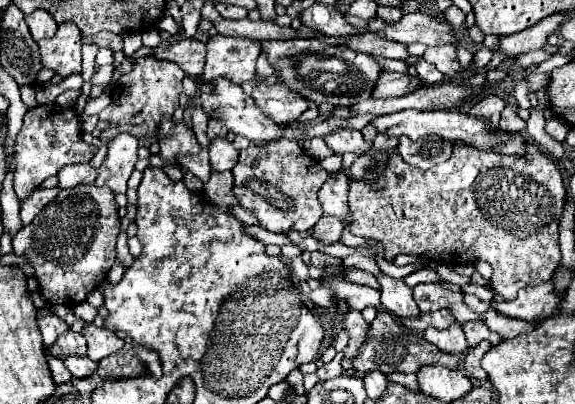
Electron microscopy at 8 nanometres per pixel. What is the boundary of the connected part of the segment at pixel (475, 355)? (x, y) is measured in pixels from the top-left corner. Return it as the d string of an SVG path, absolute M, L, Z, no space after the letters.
M481 340L475 348L471 348L467 354L465 354L465 358L463 358L463 370L467 372L467 374L473 374L477 368L479 368L479 362L481 362L481 358L483 358L483 354L489 350L489 342L487 340Z

